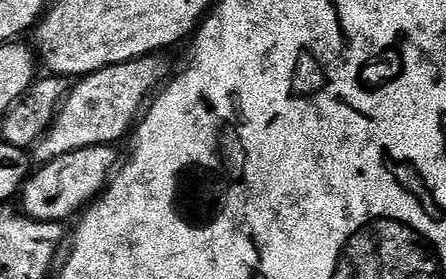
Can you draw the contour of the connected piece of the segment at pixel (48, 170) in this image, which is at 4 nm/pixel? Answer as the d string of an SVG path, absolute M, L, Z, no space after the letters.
M111 145L83 147L67 155L59 155L53 161L44 162L41 170L34 172L25 182L19 194L19 202L24 216L33 217L36 221L68 222L68 217L76 218L90 203L102 196L115 170L118 168L118 150Z

